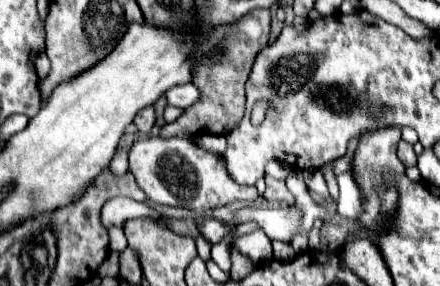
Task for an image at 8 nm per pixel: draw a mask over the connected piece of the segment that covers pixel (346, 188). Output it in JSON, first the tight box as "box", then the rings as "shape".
{"box":[337,172,361,216],"shape":[[[345,172],[337,178],[339,187],[339,198],[337,199],[337,210],[343,216],[359,216],[361,212],[361,194],[357,192],[357,183],[351,172]]]}

